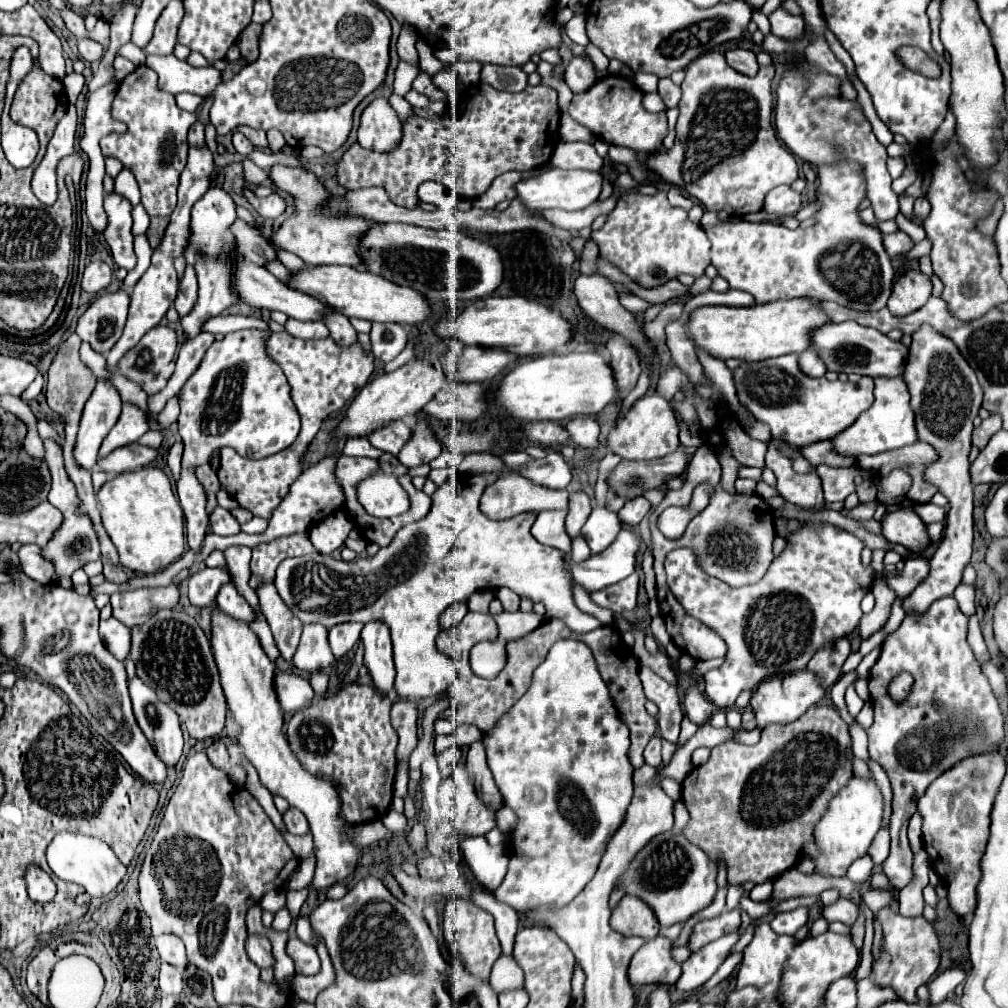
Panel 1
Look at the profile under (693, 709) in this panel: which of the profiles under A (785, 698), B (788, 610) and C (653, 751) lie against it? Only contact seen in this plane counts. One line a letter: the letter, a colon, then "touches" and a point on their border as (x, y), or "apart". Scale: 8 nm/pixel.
A: apart
B: touches (709, 700)
C: apart

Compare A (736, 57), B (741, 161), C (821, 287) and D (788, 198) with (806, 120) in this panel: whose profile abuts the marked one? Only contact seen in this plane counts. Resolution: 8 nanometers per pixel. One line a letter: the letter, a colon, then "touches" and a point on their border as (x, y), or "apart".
A: apart
B: touches (777, 135)
C: touches (856, 163)
D: apart

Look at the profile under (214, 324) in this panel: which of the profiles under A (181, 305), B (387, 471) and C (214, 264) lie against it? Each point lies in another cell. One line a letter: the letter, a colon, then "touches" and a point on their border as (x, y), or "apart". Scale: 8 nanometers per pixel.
A: apart
B: apart
C: touches (208, 319)

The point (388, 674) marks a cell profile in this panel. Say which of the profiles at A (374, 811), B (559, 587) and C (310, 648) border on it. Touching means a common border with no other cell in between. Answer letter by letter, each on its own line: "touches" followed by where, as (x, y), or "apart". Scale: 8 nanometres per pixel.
A: touches (378, 690)
B: touches (391, 645)
C: apart

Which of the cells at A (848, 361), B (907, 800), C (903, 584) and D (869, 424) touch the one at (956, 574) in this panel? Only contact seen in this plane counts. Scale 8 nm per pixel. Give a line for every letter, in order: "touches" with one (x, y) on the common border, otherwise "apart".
A: touches (906, 362)
B: touches (930, 606)
C: touches (921, 581)
D: touches (911, 407)

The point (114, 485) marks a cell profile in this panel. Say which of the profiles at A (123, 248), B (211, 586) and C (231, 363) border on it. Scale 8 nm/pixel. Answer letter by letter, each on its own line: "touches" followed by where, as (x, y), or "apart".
A: apart
B: apart
C: touches (184, 521)

